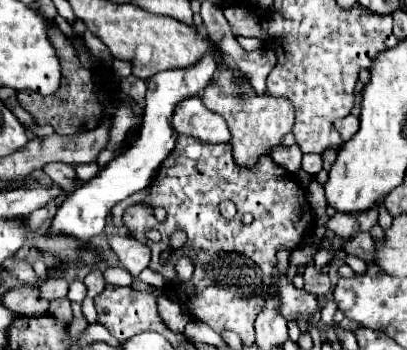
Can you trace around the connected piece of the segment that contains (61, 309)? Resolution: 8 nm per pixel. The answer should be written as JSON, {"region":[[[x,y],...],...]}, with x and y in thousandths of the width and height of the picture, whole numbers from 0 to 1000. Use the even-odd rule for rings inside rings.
{"region":[[[160,849],[160,854],[140,854],[135,866],[125,866],[125,871],[120,871],[120,889],[115,889],[115,900],[130,900],[135,911],[145,911],[145,917],[155,917],[155,923],[165,923],[165,929],[170,929],[170,923],[179,917],[170,854]]]}

